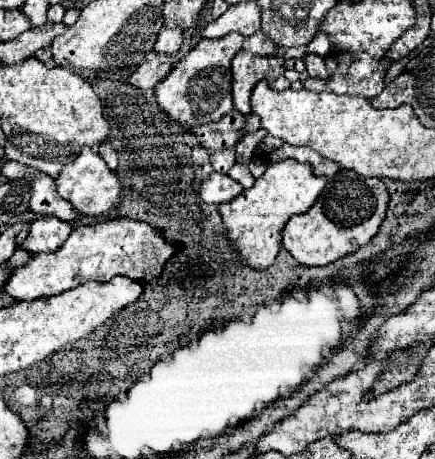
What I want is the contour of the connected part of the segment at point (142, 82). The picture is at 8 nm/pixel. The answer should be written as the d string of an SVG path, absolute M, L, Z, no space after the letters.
M151 53L147 61L129 77L129 85L139 89L153 89L169 71L171 71L171 55L155 55Z

